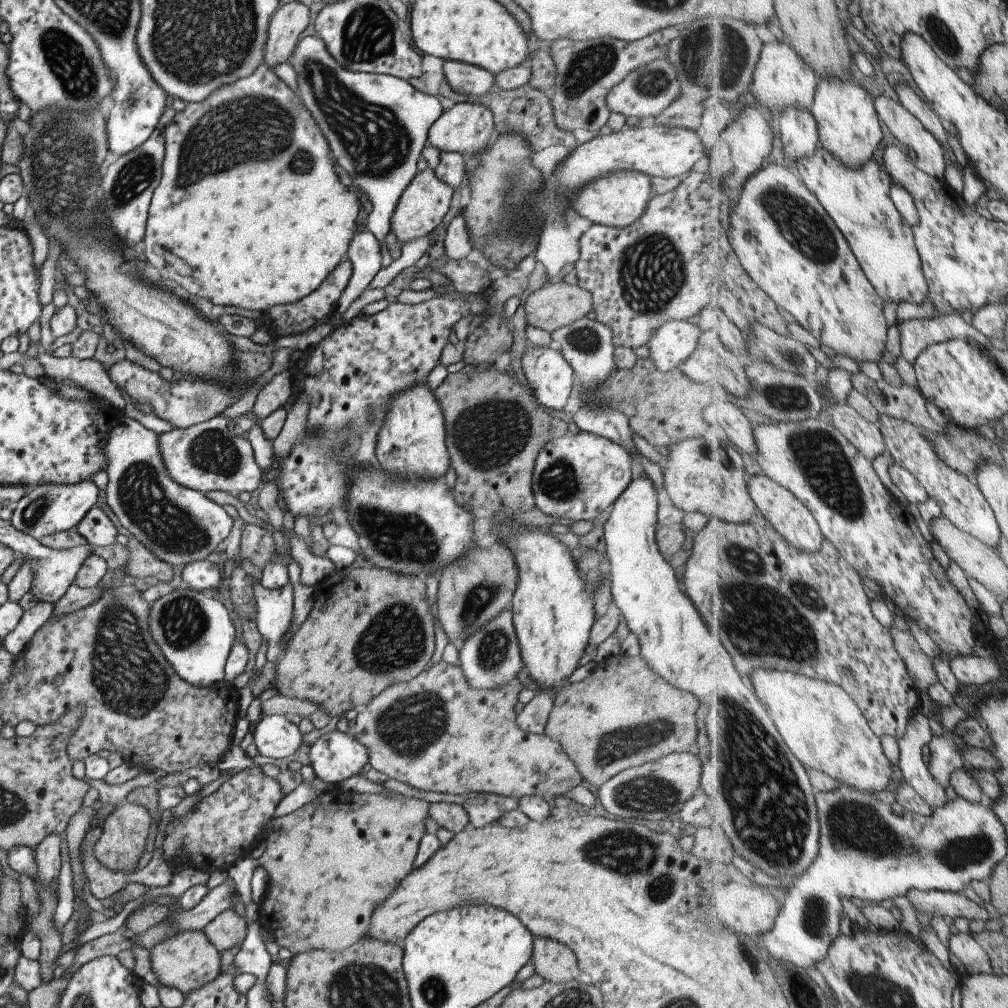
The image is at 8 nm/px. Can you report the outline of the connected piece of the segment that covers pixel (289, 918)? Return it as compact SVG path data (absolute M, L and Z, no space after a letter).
M329 788L322 791L318 796L315 796L311 802L303 804L301 808L297 808L293 812L280 817L273 817L265 825L265 833L281 832L285 836L287 842L279 842L277 852L271 852L273 856L261 855L256 861L258 866L261 866L267 872L267 884L265 892L261 897L261 902L258 903L257 920L261 928L266 929L273 936L273 942L279 948L286 948L295 956L301 952L309 952L310 950L326 950L329 952L341 952L355 944L359 939L365 937L367 930L369 930L369 916L373 914L375 906L379 902L383 902L383 898L387 898L387 894L391 894L391 890L395 890L395 886L407 876L412 870L414 858L419 846L421 836L425 834L425 818L428 816L428 808L430 803L427 800L420 800L419 798L411 798L411 796L404 796L403 794L389 792L383 788L381 794L369 793L343 793L340 789Z

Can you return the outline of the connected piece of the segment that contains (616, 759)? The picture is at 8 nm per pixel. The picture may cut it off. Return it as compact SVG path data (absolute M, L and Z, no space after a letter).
M620 654L616 657L611 656L605 660L604 663L598 663L597 666L593 667L589 676L578 682L570 682L567 686L563 686L563 690L557 692L552 702L544 734L551 736L563 747L565 754L575 765L577 772L579 772L585 782L589 782L593 790L596 790L601 782L607 782L607 778L611 778L611 776L615 776L618 772L631 766L637 766L637 764L643 764L643 762L653 762L653 760L657 760L657 758L669 754L669 752L685 752L685 750L689 750L689 746L695 742L695 736L697 736L695 718L697 704L699 704L699 702L697 702L697 698L695 698L693 694L689 694L689 692L679 692L677 688L673 688L673 686L665 682L663 678L655 676L655 674L647 668L647 664L641 660L639 655L629 658L627 655Z

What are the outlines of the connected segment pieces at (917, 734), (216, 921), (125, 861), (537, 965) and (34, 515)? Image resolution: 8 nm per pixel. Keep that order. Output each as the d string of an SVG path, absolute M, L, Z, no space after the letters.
M919 710L907 734L897 742L899 763L896 768L905 784L911 785L935 809L945 806L949 801L947 789L933 778L930 765L923 760L923 746L933 742L930 718Z
M226 909L214 916L202 928L202 933L221 954L227 948L241 944L247 933L247 926L243 916L237 915L231 909Z
M126 801L117 804L111 814L100 824L100 836L92 849L98 864L110 872L123 874L135 872L141 868L138 861L144 851L151 823L149 812L143 806Z
M532 938L532 956L534 974L545 982L565 982L582 979L576 965L576 958L569 948L551 938Z
M91 479L81 480L75 484L37 484L29 486L23 498L13 506L9 524L19 532L39 539L59 531L69 530L86 515L95 504L99 491Z

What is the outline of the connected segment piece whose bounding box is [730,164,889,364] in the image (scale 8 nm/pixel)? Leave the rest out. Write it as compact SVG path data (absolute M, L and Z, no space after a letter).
M775 164L771 166L764 166L761 172L757 172L755 176L752 176L747 180L738 194L736 205L731 210L731 230L730 230L731 246L734 247L735 252L738 254L738 259L747 272L755 279L756 283L762 287L767 294L774 298L774 301L779 305L779 308L784 308L797 323L807 330L813 337L815 337L821 343L827 345L835 354L841 354L842 356L848 356L860 363L865 360L880 364L881 354L885 350L885 342L887 342L887 320L885 320L885 314L883 314L883 306L885 306L885 300L879 296L879 292L875 290L875 286L871 284L869 278L867 278L866 271L863 270L862 264L858 258L853 254L854 250L850 246L850 242L845 238L842 230L835 224L834 218L827 212L826 207L822 202L807 188L802 177L796 170L789 170L789 168Z

